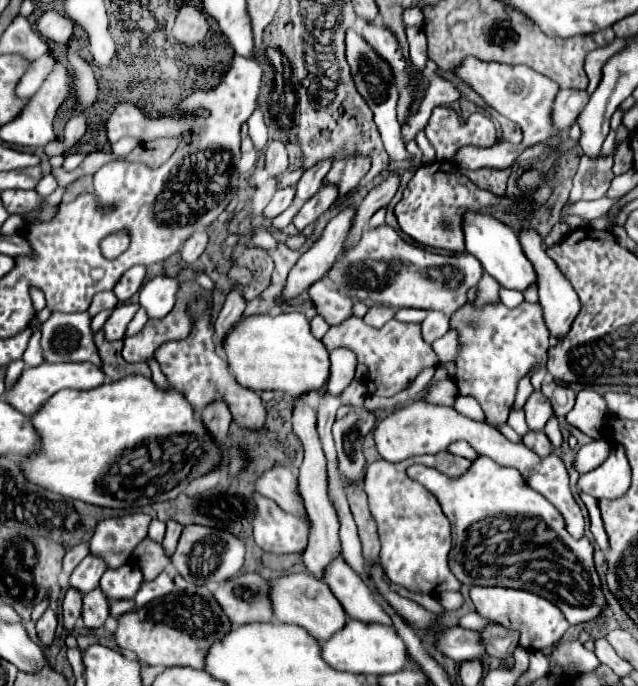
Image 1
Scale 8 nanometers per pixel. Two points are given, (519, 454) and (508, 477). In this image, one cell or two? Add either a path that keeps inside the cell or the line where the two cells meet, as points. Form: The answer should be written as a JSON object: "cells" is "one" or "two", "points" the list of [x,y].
{"cells":"two","points":[[479,457],[487,456],[502,466],[509,466],[519,470],[522,473],[523,479],[536,492],[542,494],[550,504],[555,506]]}

